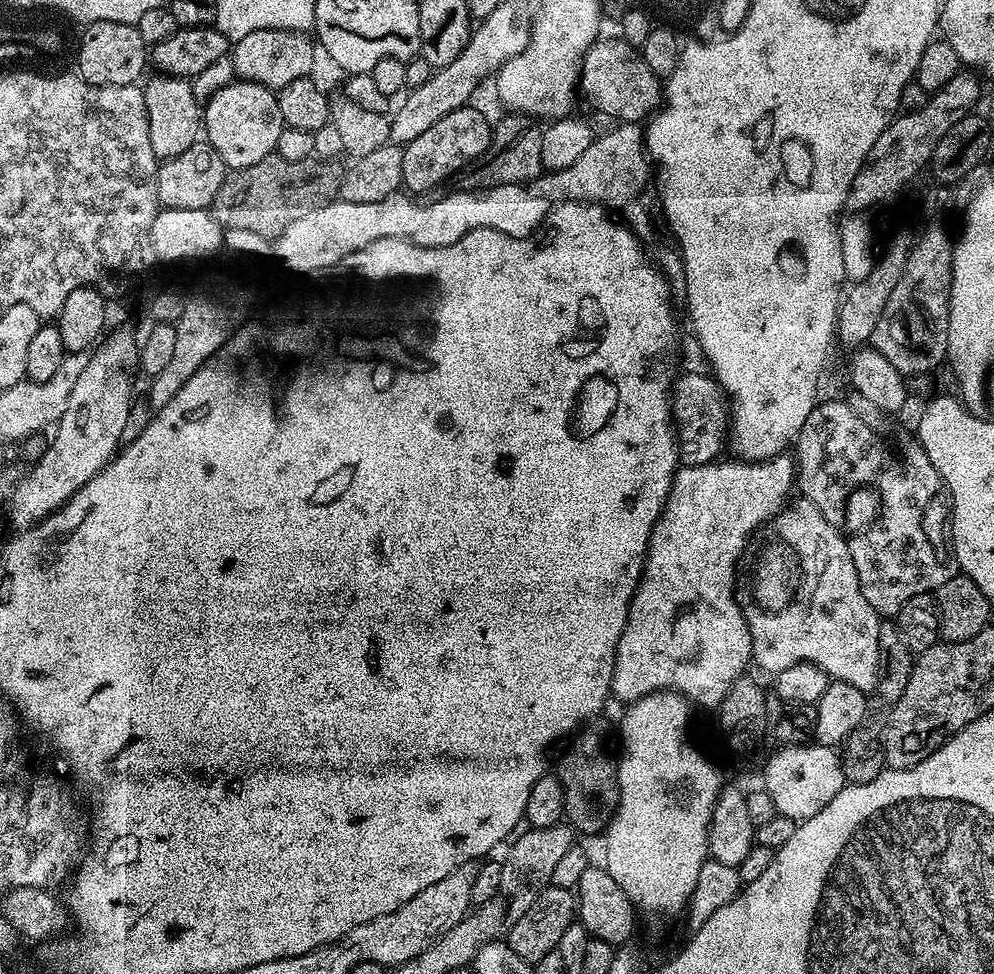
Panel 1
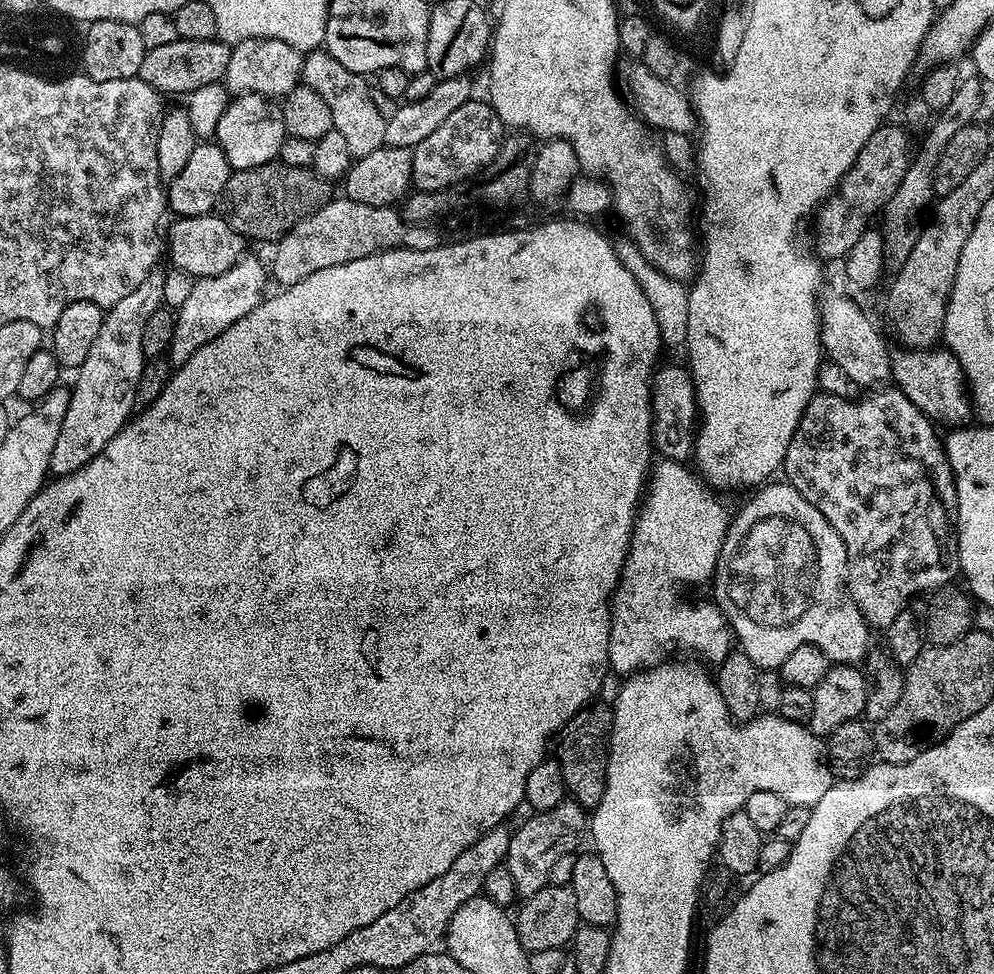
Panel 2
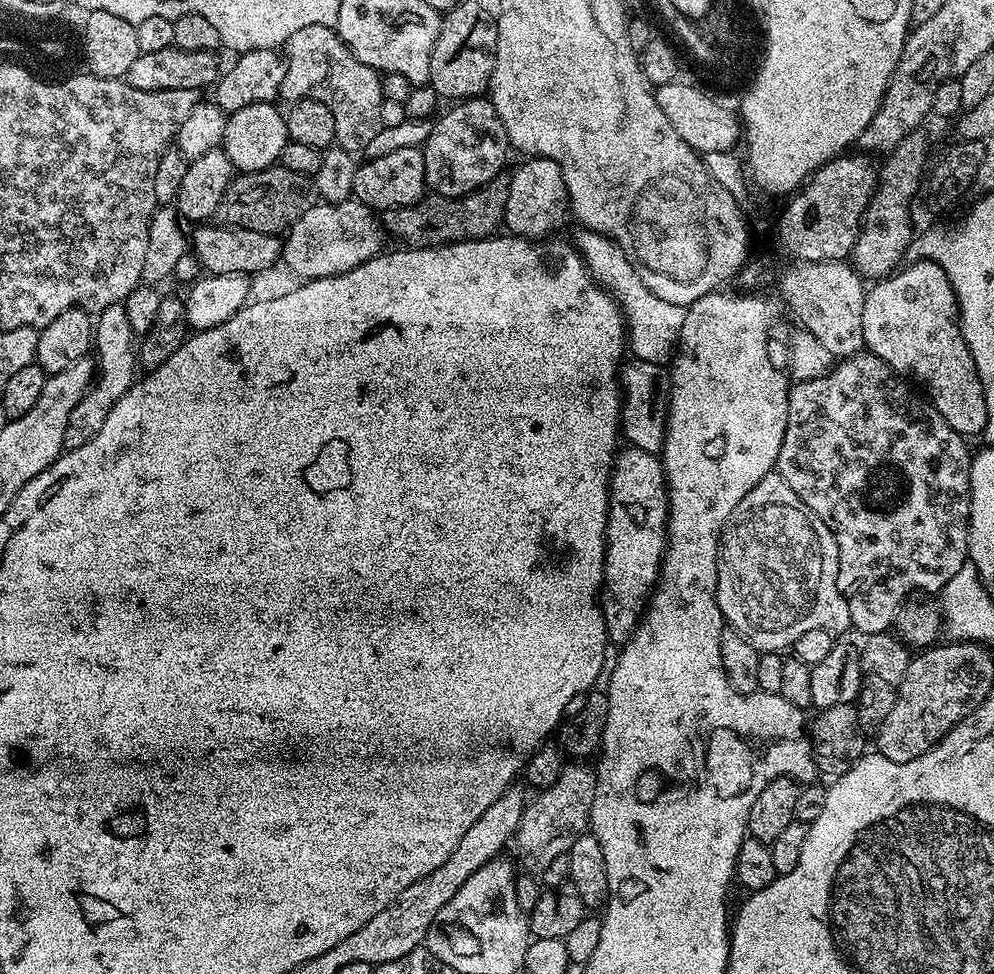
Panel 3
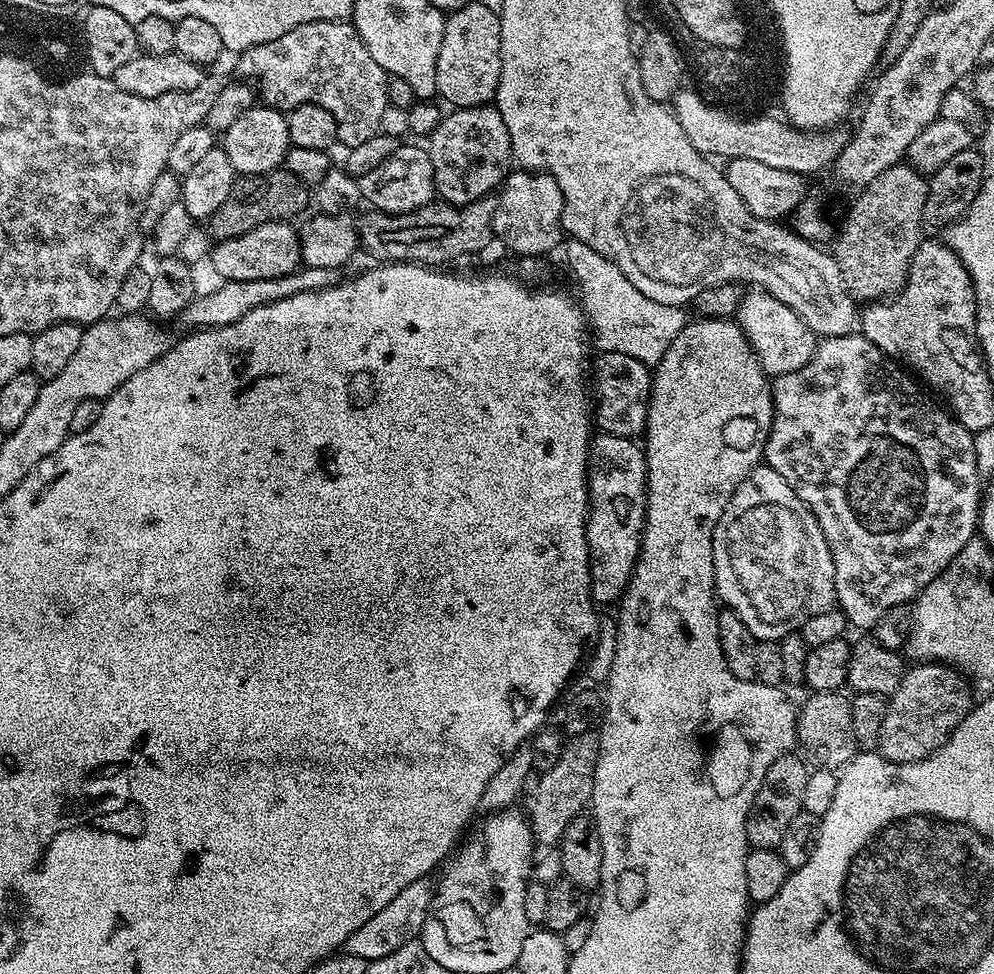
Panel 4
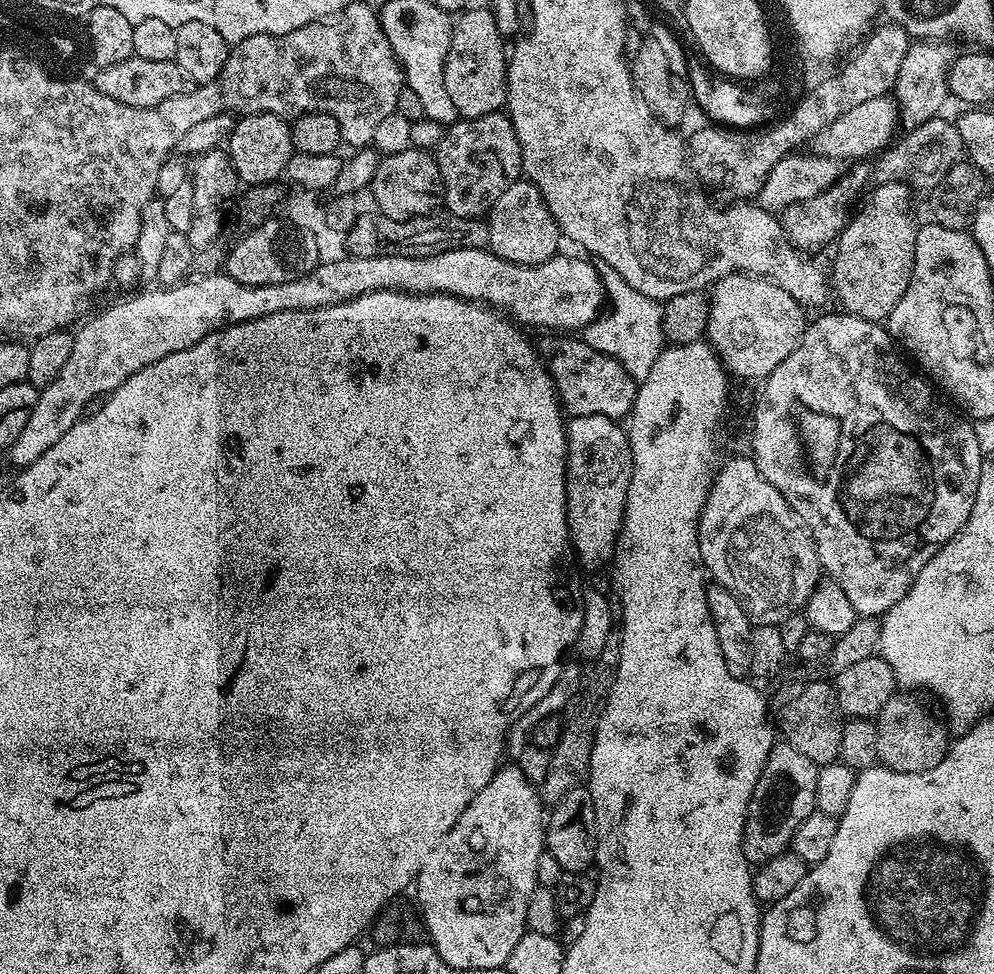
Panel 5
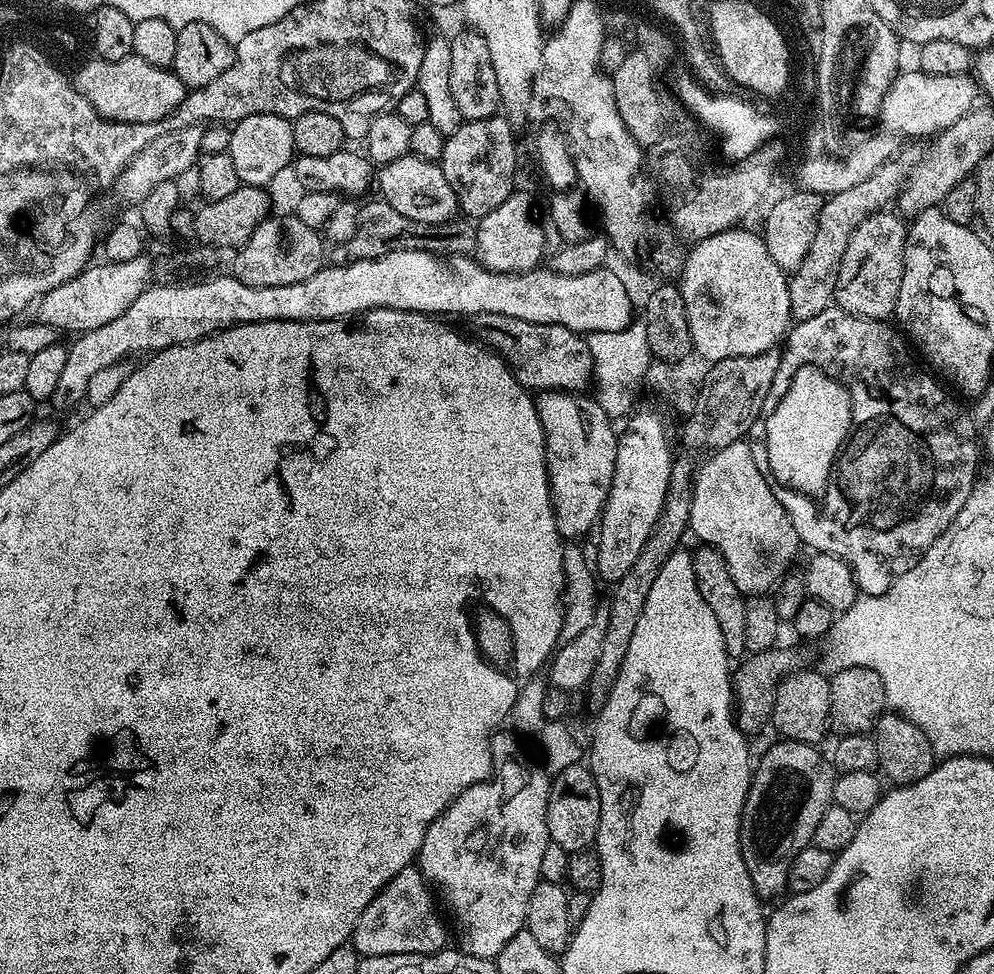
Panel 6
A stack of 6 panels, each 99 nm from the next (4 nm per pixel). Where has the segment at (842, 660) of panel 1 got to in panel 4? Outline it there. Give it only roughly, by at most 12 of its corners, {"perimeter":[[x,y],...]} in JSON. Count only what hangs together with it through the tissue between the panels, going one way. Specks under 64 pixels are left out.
{"perimeter":[[767,466],[712,535],[717,597],[758,642],[836,604],[814,514]]}

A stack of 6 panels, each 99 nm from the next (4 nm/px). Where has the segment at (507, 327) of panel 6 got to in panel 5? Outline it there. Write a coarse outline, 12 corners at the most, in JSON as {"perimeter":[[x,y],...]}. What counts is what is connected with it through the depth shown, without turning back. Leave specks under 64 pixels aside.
{"perimeter":[[576,334],[538,348],[569,417],[620,422],[638,384]]}

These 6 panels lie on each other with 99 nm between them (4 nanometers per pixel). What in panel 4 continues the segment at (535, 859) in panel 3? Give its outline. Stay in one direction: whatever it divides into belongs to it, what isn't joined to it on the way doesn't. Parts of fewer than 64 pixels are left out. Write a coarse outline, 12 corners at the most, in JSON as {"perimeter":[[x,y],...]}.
{"perimeter":[[591,735],[571,737],[526,807],[533,841],[559,845],[594,790]]}

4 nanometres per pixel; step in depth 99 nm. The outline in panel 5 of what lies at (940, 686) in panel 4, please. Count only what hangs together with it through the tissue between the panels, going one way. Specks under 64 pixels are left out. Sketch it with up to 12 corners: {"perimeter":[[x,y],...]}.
{"perimeter":[[908,690],[874,717],[878,761],[902,774],[938,766],[947,723]]}

